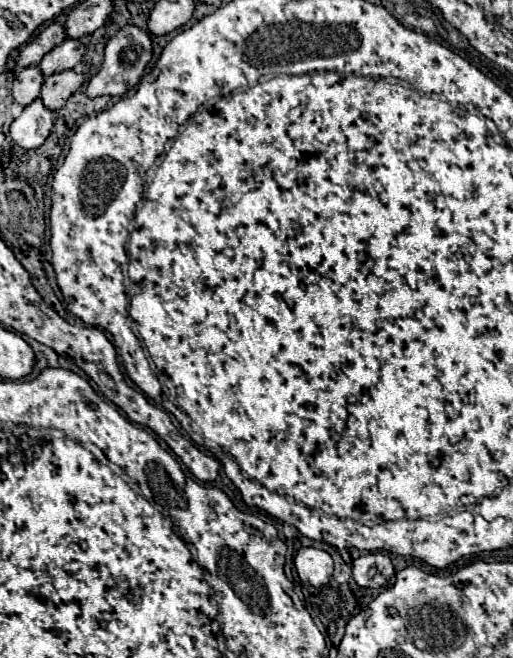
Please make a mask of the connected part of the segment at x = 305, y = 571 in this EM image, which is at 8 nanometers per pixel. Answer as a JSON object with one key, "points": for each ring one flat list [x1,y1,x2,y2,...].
{"points":[[302,547,296,553,296,571,302,583,312,587,326,585,332,577,332,557,316,547]]}

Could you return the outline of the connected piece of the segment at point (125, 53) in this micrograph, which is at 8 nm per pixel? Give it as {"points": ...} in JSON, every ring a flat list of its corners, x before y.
{"points":[[126,25,124,29,118,31,118,35,114,35,108,45,106,45,106,53,104,53,104,63,100,67,100,71,90,79,86,95,90,99,94,97,122,97,126,95,130,89,134,89,148,65,152,57,152,41,148,31,142,31,136,25]]}

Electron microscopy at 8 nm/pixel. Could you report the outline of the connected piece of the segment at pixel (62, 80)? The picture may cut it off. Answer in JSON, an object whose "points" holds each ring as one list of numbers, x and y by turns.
{"points":[[72,69,46,77,42,83,42,91,40,91,44,107,50,111,62,109,68,97,82,85,82,81,84,81,82,73,76,73]]}

